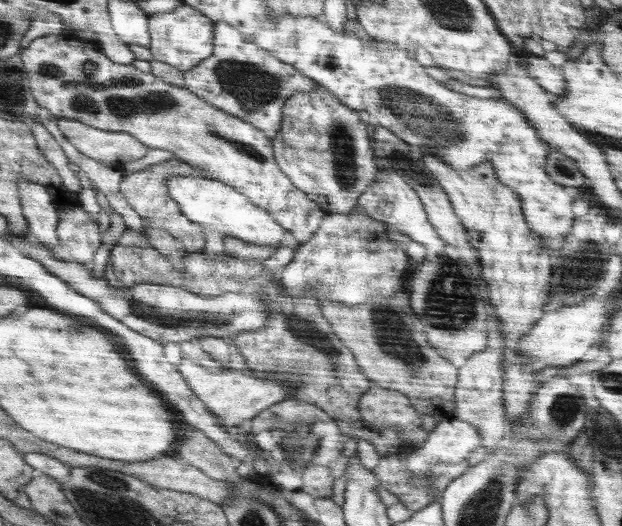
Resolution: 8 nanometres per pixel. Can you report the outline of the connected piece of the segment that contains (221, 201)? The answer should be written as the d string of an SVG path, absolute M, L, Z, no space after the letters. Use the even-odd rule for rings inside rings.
M174 175L166 181L168 194L178 204L183 215L191 218L193 222L203 226L220 230L226 236L235 237L240 241L257 243L258 245L284 245L292 242L289 239L290 231L281 226L272 217L272 214L257 205L252 205L249 198L244 197L236 187L226 185L224 182L191 175Z

